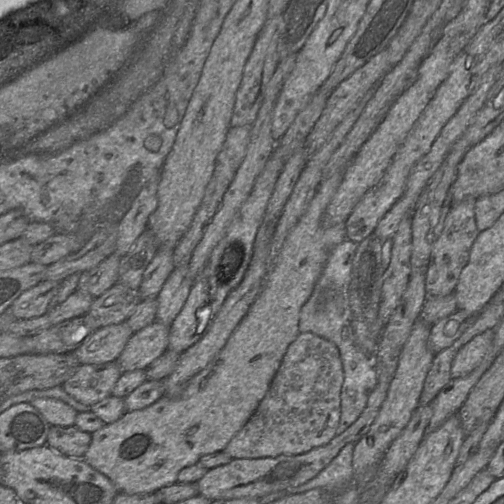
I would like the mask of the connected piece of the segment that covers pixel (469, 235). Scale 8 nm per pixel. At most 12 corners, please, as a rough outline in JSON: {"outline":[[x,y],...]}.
{"outline":[[472,197],[452,202],[425,271],[428,295],[454,292],[479,233]]}

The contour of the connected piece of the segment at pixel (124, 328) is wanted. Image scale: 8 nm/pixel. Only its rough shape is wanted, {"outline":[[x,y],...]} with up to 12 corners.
{"outline":[[128,320],[90,334],[76,354],[82,364],[113,361],[134,333]]}

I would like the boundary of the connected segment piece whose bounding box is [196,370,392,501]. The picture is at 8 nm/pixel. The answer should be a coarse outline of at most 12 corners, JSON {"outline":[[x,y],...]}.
{"outline":[[391,378],[327,444],[295,455],[234,458],[196,482],[212,501],[261,498],[320,473],[375,420]]}

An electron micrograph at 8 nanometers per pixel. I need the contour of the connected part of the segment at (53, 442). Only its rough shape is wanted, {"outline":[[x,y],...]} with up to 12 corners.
{"outline":[[53,427],[47,445],[84,459],[92,438],[76,427]]}

